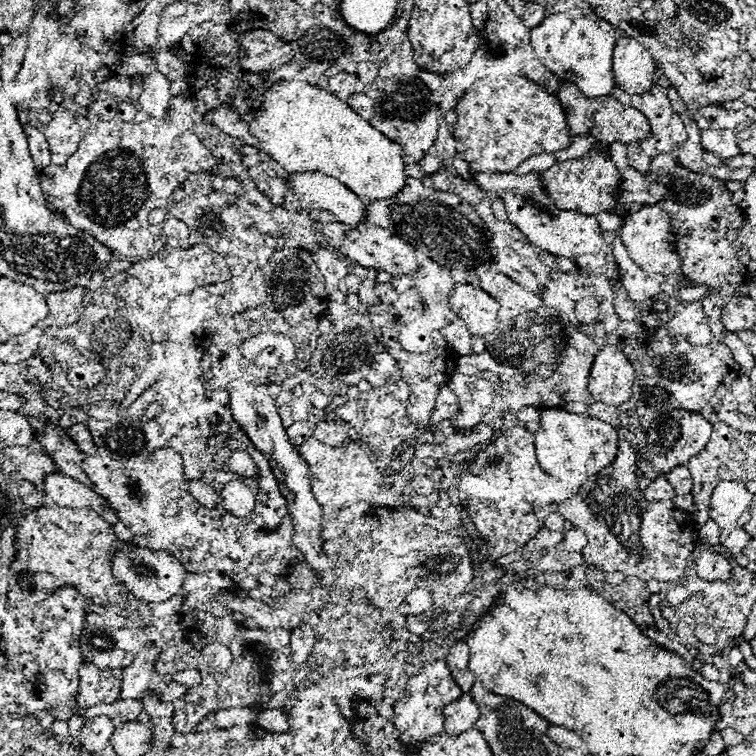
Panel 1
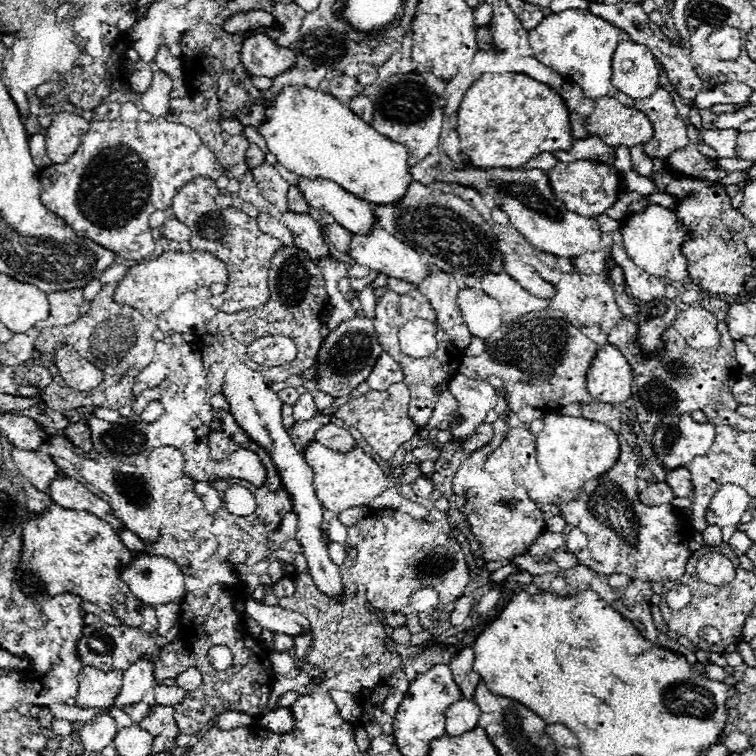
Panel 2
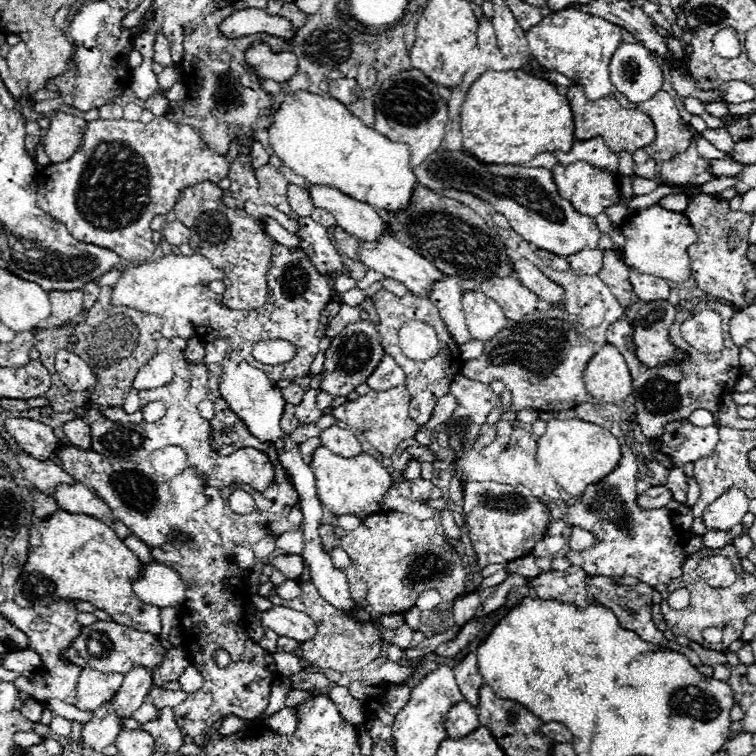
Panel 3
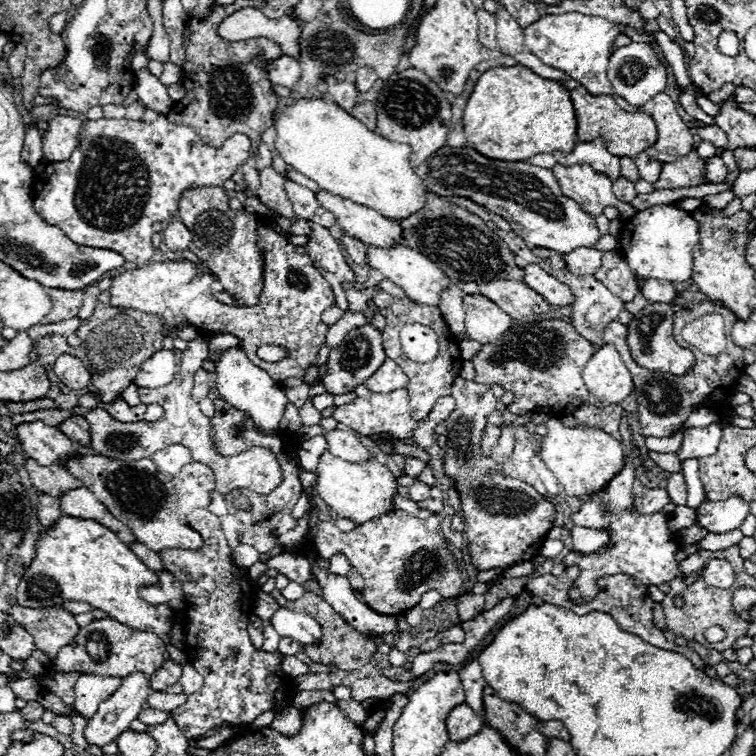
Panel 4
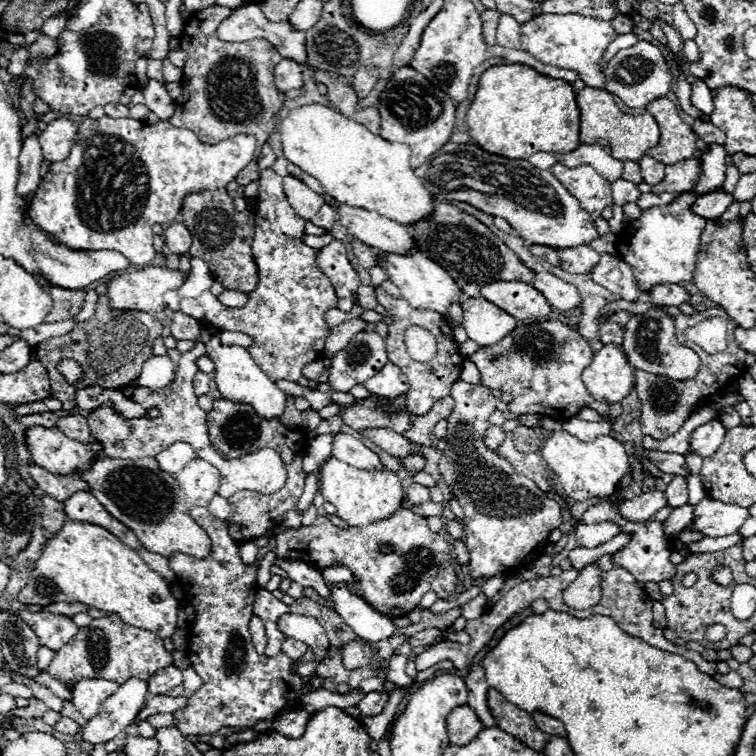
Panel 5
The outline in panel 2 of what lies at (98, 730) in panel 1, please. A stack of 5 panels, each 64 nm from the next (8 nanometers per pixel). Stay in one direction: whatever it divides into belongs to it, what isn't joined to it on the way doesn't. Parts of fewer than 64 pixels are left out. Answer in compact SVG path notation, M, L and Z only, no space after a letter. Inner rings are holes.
M104 710L94 720L82 724L82 728L80 728L80 740L82 740L82 744L84 744L86 750L90 750L90 752L102 752L102 748L106 748L108 744L112 744L116 732L118 732L118 726L114 724L114 720L108 714L108 710Z

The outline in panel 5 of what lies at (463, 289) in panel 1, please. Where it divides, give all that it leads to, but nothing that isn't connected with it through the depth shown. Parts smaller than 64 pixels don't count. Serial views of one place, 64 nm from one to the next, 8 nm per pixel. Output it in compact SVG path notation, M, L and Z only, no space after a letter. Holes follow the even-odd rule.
M468 298L462 304L464 320L462 326L468 332L468 338L480 346L492 346L500 342L508 332L516 328L516 318L500 310L484 298Z

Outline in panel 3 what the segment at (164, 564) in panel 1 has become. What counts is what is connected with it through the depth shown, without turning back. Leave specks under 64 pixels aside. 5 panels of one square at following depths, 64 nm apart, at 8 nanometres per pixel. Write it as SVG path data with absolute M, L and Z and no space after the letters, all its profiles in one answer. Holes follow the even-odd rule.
M152 562L142 566L144 576L134 582L134 592L144 604L152 606L174 606L184 604L184 580L172 568Z

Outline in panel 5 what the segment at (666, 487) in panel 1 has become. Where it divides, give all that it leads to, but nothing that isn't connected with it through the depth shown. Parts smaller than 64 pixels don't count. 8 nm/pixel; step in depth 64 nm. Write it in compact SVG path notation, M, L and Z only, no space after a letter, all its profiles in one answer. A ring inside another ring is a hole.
M648 492L648 494L640 494L632 500L622 502L618 506L618 512L626 520L642 522L642 520L648 520L652 514L656 514L664 506L666 506L664 492Z

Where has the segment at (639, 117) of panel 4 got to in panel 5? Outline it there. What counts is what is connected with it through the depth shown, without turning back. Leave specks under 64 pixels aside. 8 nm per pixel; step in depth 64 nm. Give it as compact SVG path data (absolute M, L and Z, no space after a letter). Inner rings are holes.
M584 88L578 92L578 106L580 106L580 140L582 144L594 144L596 140L606 140L612 148L612 156L626 162L638 162L648 148L654 148L660 140L660 128L652 114L624 114L618 110L614 96L606 90Z

